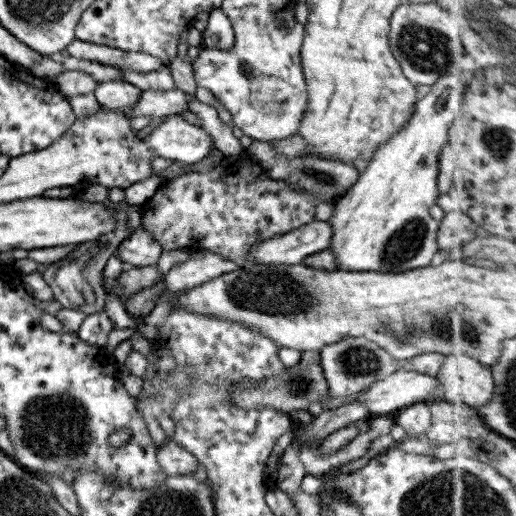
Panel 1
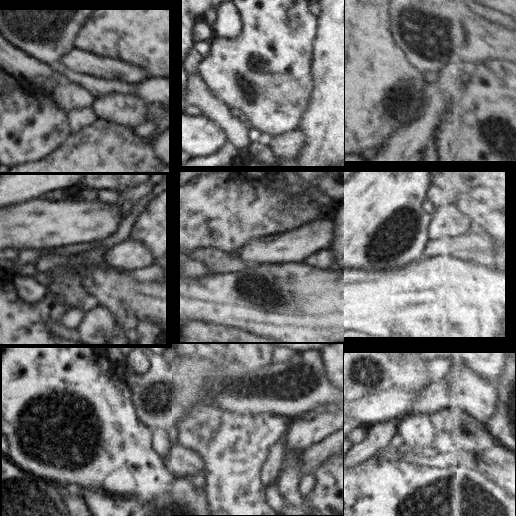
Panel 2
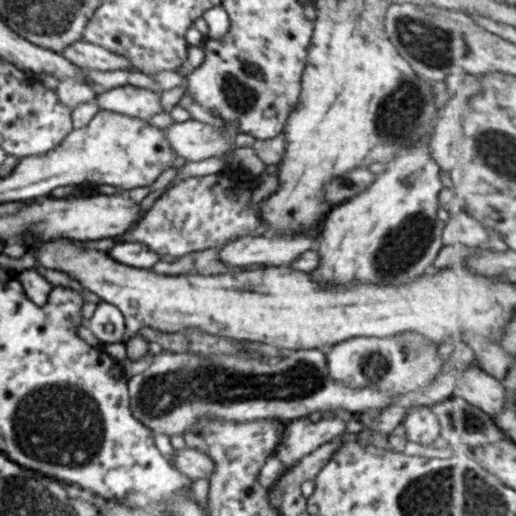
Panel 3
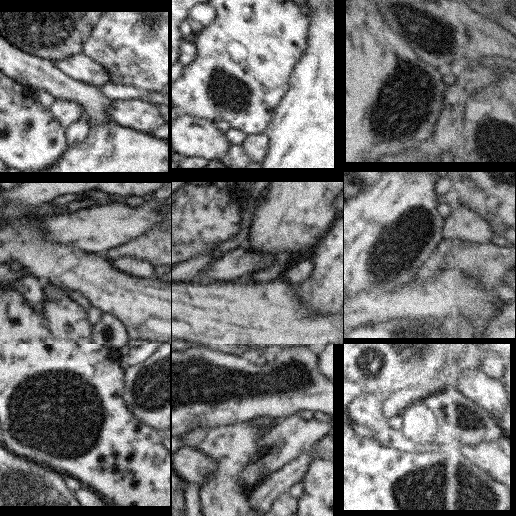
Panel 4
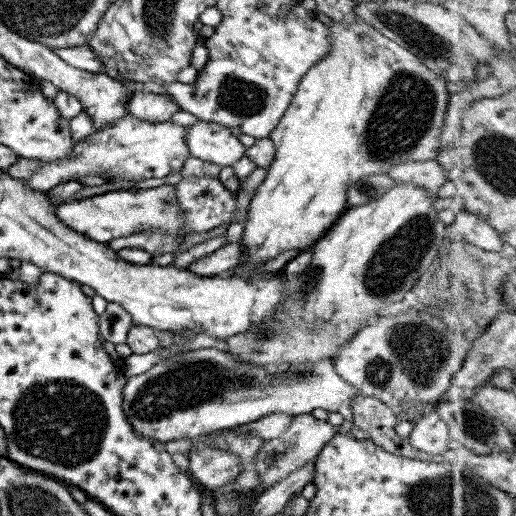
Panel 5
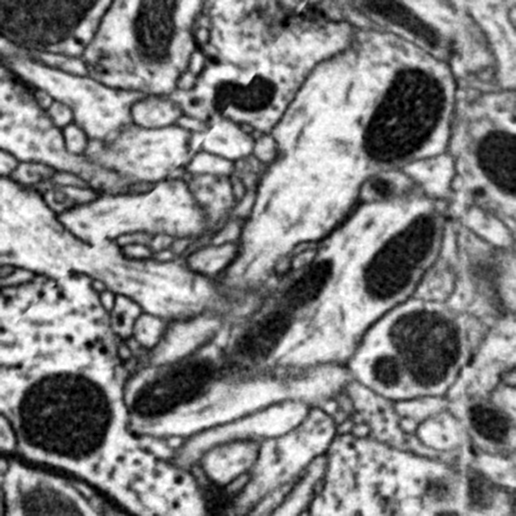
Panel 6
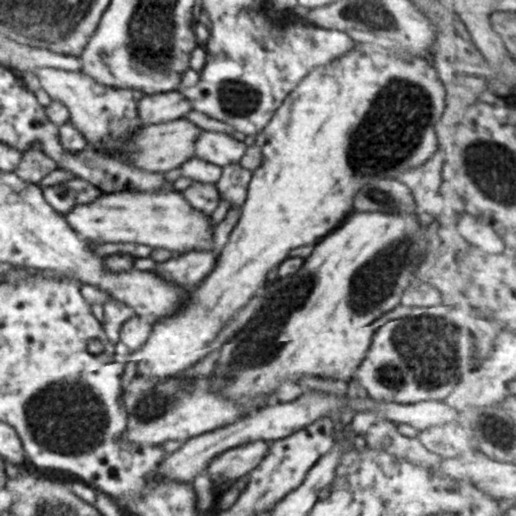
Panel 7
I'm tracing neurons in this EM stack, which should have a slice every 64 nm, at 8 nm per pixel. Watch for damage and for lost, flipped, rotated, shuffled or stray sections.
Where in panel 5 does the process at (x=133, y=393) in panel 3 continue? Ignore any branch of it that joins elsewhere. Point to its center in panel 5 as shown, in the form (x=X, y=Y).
(x=205, y=392)

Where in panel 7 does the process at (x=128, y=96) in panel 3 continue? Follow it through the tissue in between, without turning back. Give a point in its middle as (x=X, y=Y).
(x=162, y=107)

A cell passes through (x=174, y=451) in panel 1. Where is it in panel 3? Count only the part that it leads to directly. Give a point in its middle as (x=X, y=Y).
(x=196, y=465)

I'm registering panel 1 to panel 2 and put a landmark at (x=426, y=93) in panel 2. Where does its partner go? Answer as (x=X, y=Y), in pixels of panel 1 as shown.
(x=426, y=105)

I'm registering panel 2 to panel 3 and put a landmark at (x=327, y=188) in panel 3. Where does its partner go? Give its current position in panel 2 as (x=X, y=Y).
(x=335, y=186)

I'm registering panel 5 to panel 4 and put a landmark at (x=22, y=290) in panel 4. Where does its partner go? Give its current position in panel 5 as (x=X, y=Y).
(x=23, y=279)

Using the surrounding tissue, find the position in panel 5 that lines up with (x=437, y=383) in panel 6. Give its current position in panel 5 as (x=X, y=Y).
(x=431, y=389)

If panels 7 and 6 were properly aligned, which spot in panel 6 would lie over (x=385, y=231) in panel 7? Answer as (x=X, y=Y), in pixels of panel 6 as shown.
(x=398, y=224)

